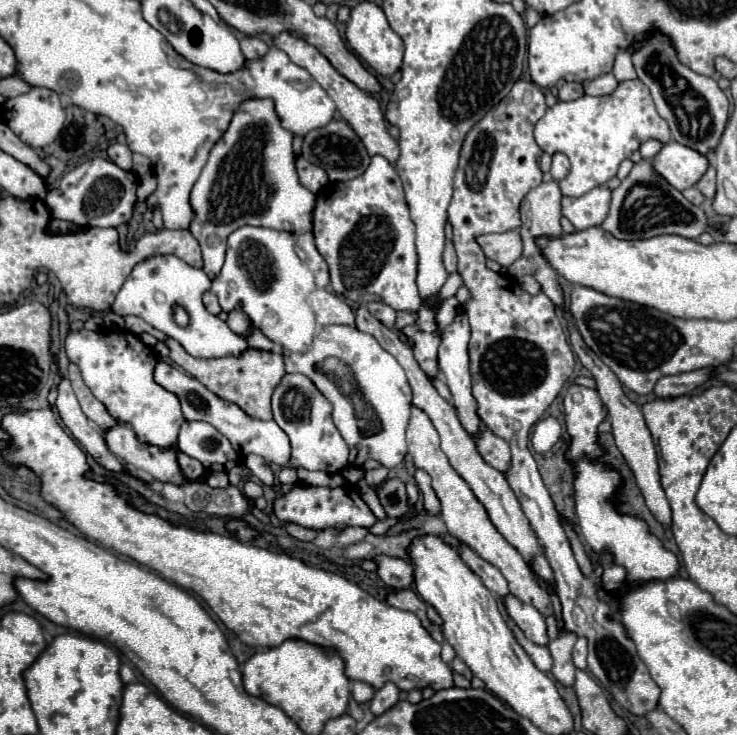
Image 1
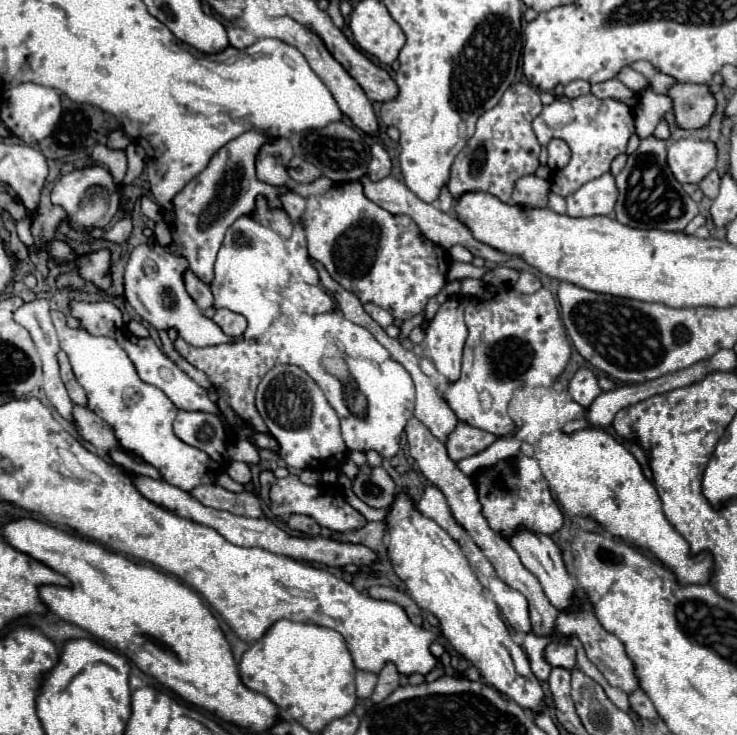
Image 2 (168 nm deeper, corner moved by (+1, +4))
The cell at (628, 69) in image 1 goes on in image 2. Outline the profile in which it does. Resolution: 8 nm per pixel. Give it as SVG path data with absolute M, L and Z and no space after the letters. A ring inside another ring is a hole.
M624 66L624 68L618 72L616 78L618 78L624 86L628 86L630 90L634 90L636 94L642 94L642 92L648 88L646 78L644 78L640 72L636 72L634 68L630 68L630 66Z

